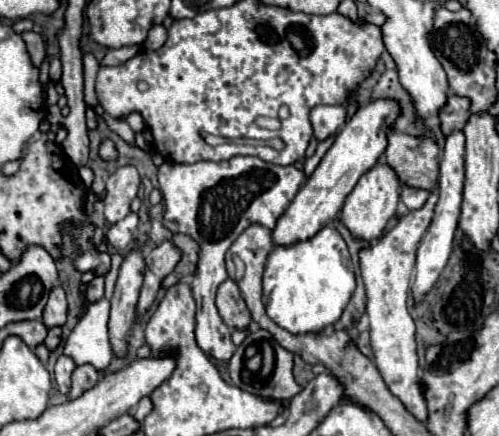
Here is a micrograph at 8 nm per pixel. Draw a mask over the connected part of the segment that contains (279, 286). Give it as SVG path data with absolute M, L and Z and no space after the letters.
M332 227L320 229L312 239L290 247L274 247L264 279L262 301L268 317L290 333L320 333L334 325L354 293L354 269L342 235Z

